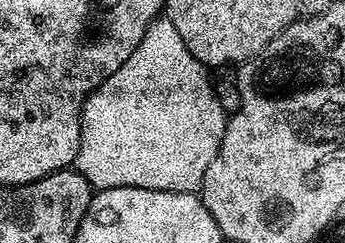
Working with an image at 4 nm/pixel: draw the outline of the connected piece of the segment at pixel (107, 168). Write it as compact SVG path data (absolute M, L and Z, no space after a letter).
M160 16L147 26L141 44L83 102L81 144L77 148L73 166L85 180L89 180L92 191L109 188L149 188L150 190L172 190L182 194L198 191L203 177L221 148L229 117L223 111L215 90L211 87L208 67L195 59L193 52L185 48L185 40L166 16Z

